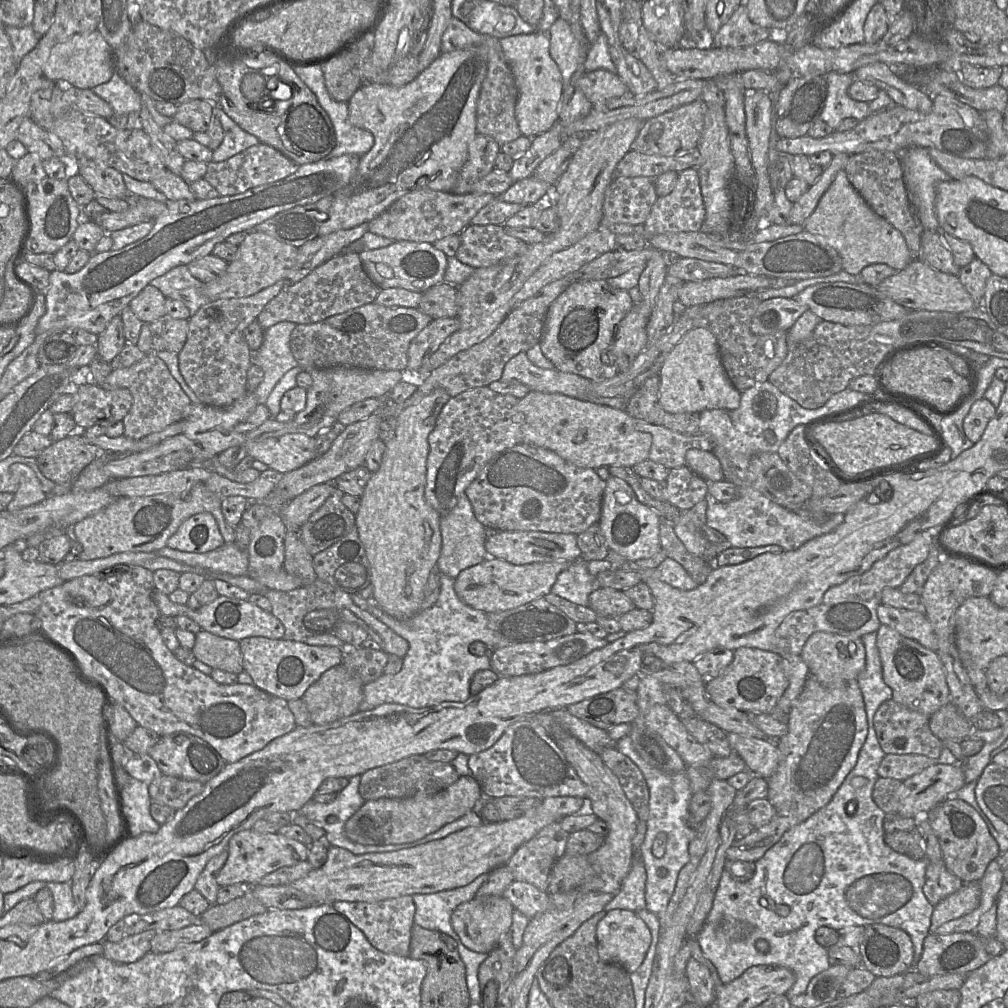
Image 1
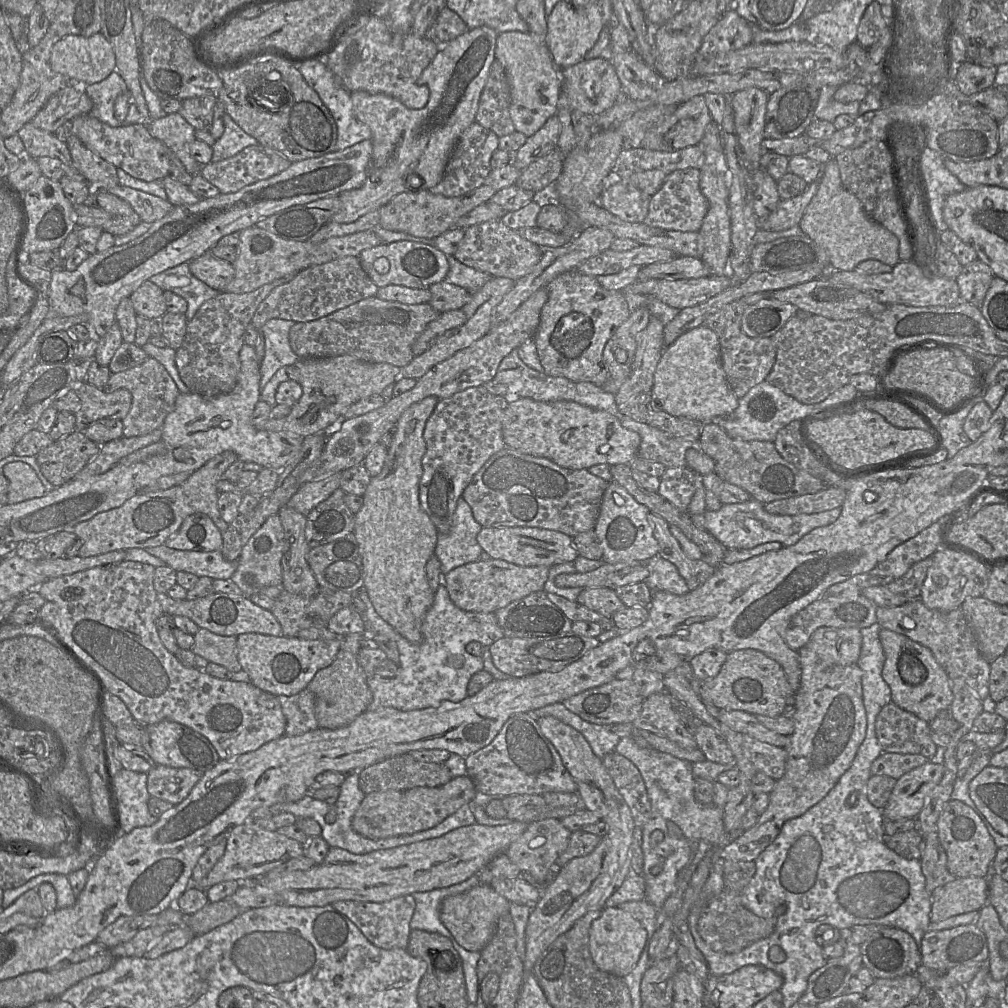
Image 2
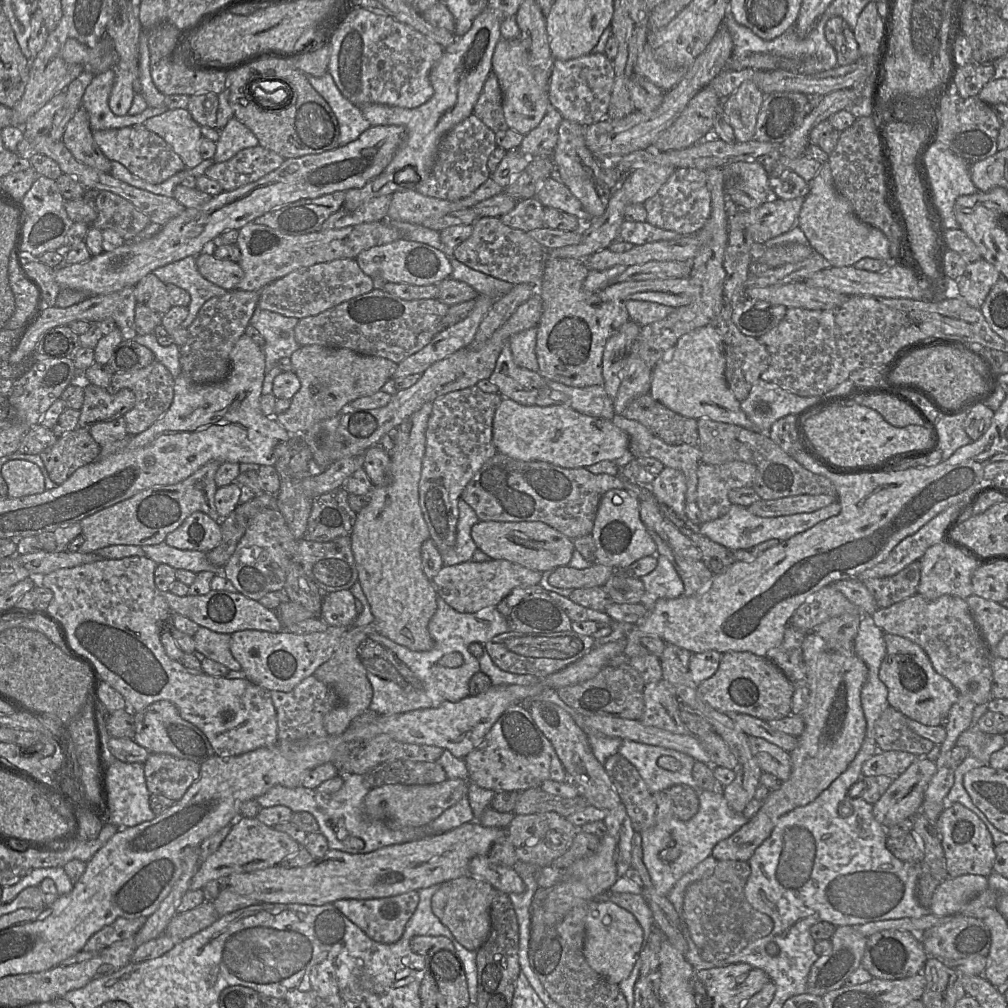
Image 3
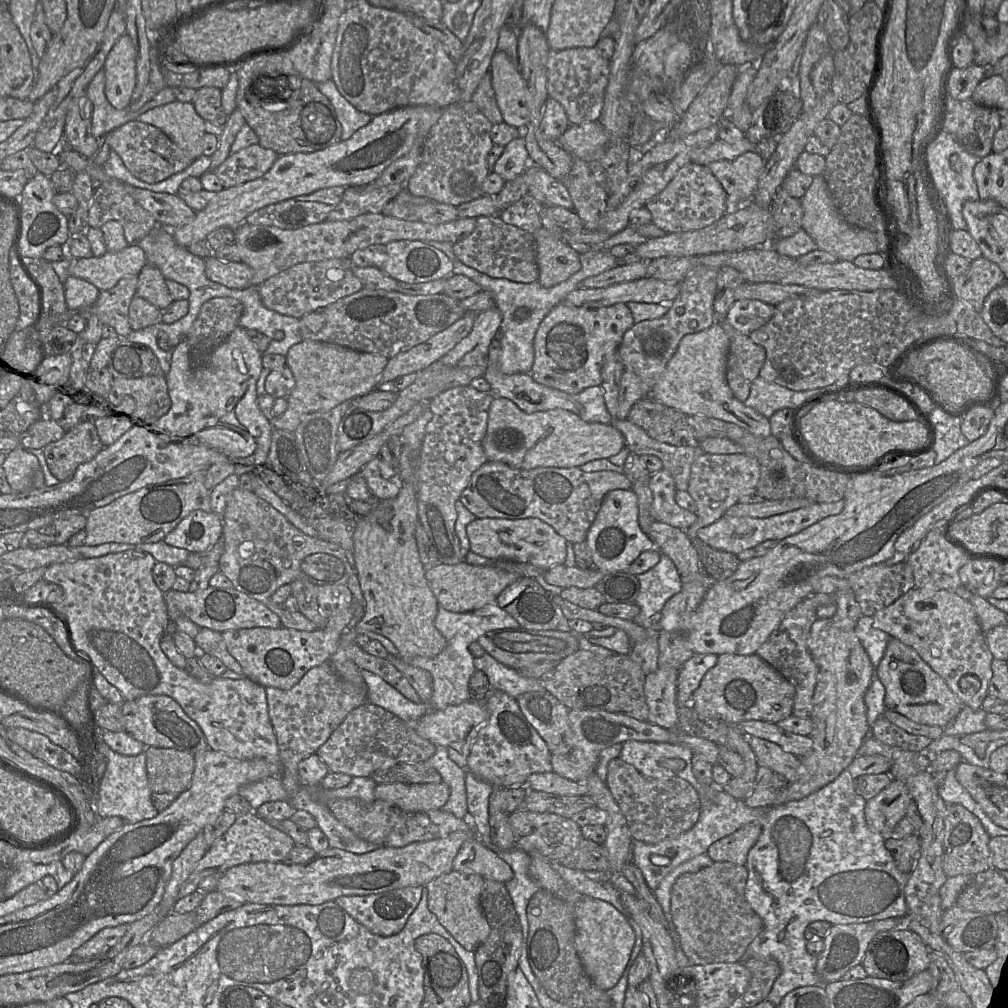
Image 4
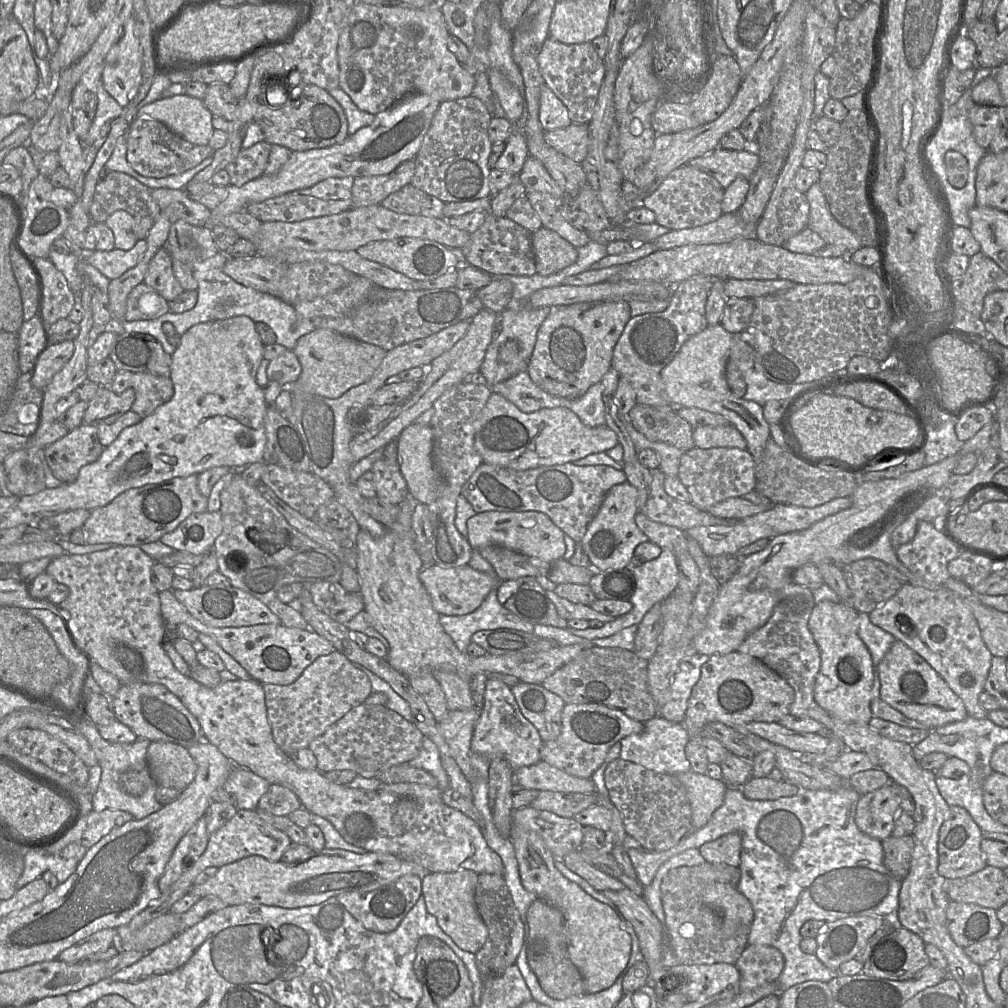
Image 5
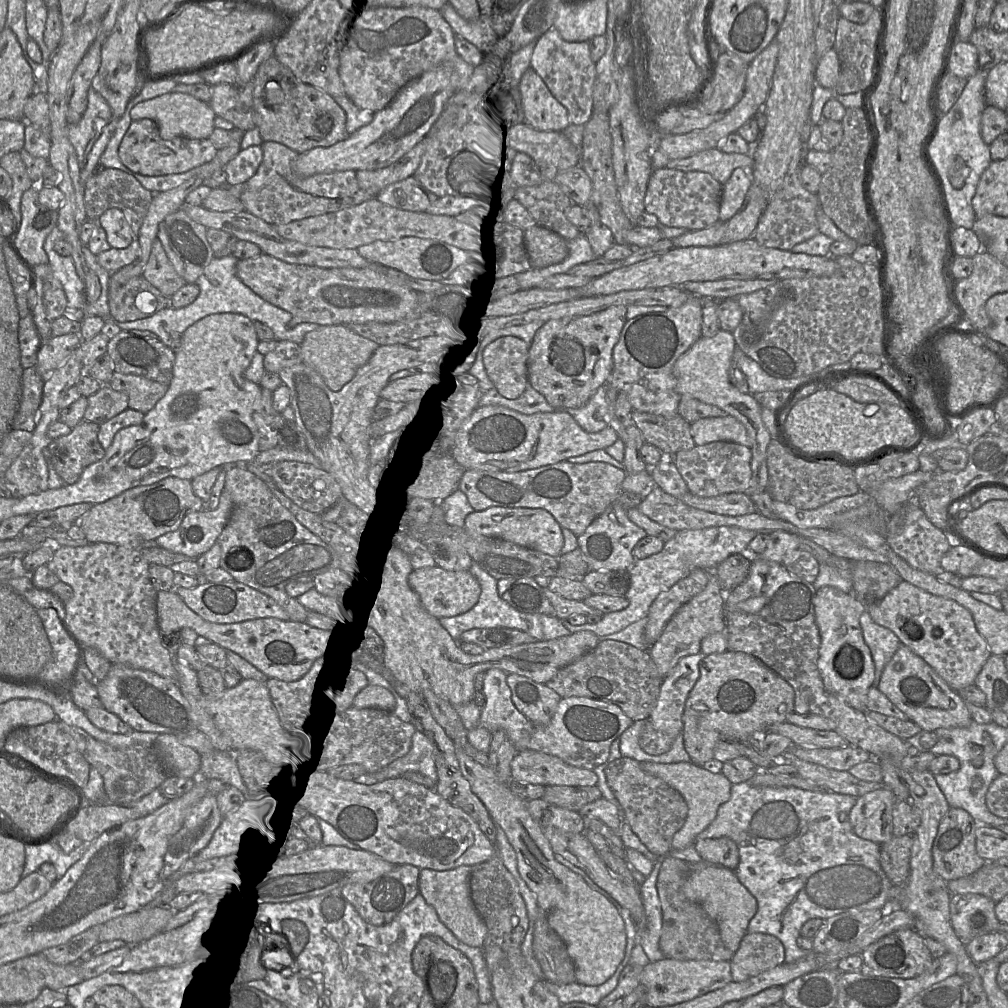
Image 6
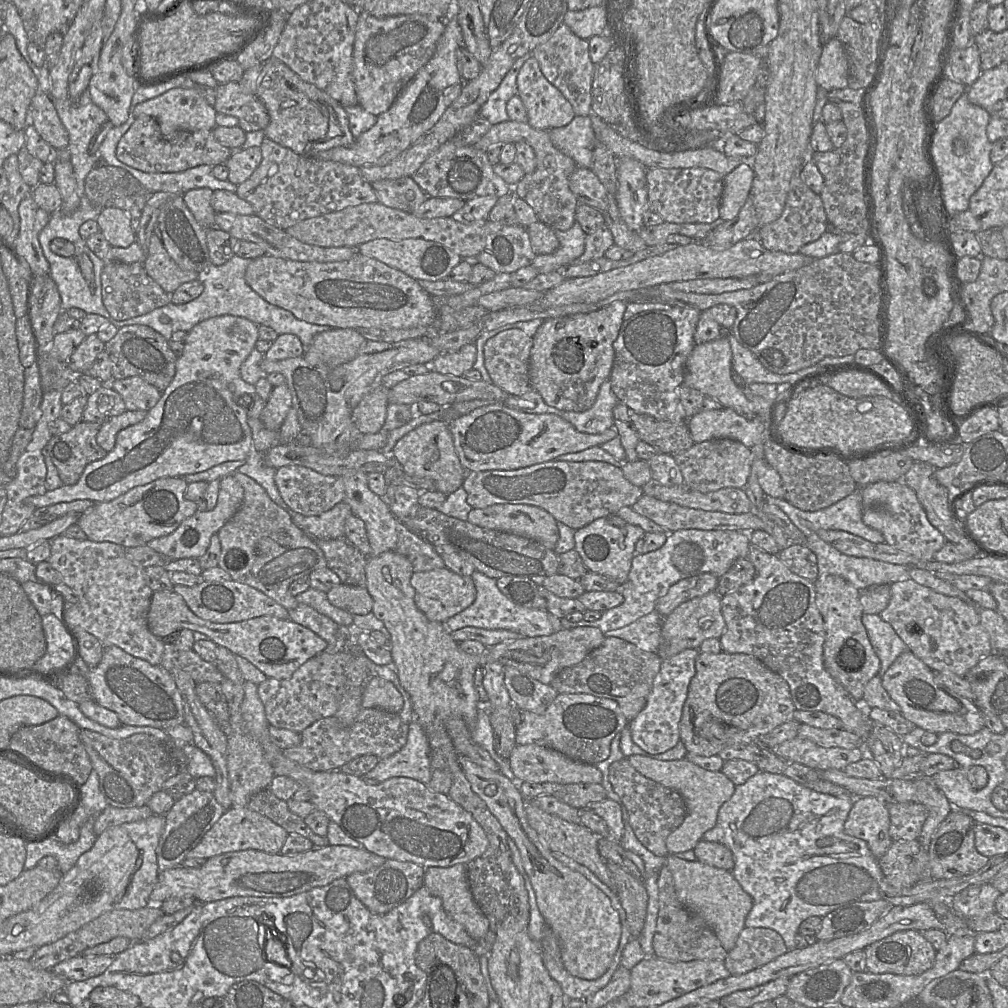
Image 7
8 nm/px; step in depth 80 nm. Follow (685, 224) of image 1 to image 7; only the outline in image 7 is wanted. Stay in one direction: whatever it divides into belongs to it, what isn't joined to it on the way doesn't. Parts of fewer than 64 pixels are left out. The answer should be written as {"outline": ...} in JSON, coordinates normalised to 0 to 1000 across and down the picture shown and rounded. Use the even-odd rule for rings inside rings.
{"outline":[[[694,166],[642,168],[644,208],[654,212],[660,220],[705,221],[713,216],[713,205],[718,188],[718,175]]]}

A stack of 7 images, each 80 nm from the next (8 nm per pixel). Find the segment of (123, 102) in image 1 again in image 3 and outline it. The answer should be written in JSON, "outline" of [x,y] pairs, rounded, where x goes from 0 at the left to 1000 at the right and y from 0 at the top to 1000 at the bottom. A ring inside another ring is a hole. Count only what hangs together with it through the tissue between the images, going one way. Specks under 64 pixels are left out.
{"outline":[[[112,67],[95,73],[83,91],[81,106],[87,112],[91,130],[118,128],[142,123],[146,118],[167,109],[165,104],[162,104],[155,107],[146,106],[142,111],[135,114],[114,114],[108,106],[108,95],[113,78],[114,70]]]}

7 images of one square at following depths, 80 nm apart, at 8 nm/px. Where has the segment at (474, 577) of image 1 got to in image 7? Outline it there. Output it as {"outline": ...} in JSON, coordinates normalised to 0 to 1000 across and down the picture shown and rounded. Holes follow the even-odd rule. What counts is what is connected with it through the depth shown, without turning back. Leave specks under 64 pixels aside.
{"outline":[[[442,563],[411,567],[407,579],[416,605],[426,615],[437,618],[465,602],[473,590],[467,571],[455,570]]]}

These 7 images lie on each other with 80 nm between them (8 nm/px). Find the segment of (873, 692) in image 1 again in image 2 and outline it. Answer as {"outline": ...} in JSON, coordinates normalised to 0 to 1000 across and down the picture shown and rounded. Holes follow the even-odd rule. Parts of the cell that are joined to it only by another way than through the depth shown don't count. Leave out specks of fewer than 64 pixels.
{"outline":[[[873,620],[853,624],[855,639],[850,660],[855,667],[855,694],[859,706],[860,722],[867,723],[873,704],[884,696],[884,686],[874,667],[878,649],[872,634]]]}

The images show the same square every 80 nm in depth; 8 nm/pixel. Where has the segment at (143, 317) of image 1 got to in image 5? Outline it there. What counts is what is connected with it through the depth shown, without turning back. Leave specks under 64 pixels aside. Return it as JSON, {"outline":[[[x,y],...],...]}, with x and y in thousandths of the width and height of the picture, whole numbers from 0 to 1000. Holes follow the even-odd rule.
{"outline":[[[164,245],[159,246],[150,257],[143,281],[154,287],[167,300],[182,291],[183,287],[172,272],[171,257]]]}

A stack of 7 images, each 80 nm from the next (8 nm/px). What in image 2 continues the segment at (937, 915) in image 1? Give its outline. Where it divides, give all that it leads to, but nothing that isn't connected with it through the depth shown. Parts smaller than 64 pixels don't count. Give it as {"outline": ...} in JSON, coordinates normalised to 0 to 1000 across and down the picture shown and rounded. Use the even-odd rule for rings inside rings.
{"outline":[[[948,871],[924,886],[924,915],[944,909],[972,904],[980,896],[980,875],[977,871]]]}

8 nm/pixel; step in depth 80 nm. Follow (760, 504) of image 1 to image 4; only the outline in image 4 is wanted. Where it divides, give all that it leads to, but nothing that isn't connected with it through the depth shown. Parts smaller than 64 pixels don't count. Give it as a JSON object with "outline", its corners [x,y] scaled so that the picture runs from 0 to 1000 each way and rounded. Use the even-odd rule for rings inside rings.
{"outline":[[[834,495],[824,499],[805,499],[800,503],[759,514],[719,511],[706,520],[692,525],[690,534],[709,545],[725,548],[731,551],[759,536],[768,535],[774,537],[782,532],[793,529],[797,525],[820,512],[832,510],[837,502],[837,495]]]}

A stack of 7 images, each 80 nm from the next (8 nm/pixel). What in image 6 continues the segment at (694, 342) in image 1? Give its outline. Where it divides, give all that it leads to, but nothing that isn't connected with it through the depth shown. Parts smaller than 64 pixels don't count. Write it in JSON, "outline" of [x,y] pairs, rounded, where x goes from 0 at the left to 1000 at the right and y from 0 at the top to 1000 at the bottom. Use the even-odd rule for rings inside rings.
{"outline":[[[714,326],[707,334],[694,334],[672,356],[668,363],[668,372],[671,377],[671,388],[675,393],[685,392],[697,400],[708,402],[738,422],[745,438],[746,472],[742,491],[746,491],[757,488],[761,483],[761,443],[765,434],[756,418],[756,404],[745,391],[734,389],[724,378],[723,367],[729,345],[727,330],[723,328]]]}

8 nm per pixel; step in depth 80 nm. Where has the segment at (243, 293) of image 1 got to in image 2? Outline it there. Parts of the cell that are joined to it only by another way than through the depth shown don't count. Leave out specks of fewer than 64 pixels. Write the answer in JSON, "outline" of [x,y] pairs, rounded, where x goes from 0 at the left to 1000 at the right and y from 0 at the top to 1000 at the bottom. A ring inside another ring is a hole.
{"outline":[[[250,224],[238,230],[233,268],[230,279],[221,290],[241,292],[250,290],[272,278],[292,274],[298,268],[317,263],[342,254],[356,254],[360,248],[377,243],[379,238],[370,228],[328,235],[316,241],[281,237],[270,230]]]}

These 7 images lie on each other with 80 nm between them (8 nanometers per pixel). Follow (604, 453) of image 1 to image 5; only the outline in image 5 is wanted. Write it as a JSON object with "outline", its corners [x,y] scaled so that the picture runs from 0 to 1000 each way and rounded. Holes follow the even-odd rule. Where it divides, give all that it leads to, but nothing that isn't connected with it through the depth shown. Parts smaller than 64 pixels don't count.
{"outline":[[[488,390],[471,419],[470,443],[479,459],[509,466],[569,458],[588,449],[601,448],[614,439],[603,423],[583,424],[561,404],[540,405],[520,410],[500,393]]]}

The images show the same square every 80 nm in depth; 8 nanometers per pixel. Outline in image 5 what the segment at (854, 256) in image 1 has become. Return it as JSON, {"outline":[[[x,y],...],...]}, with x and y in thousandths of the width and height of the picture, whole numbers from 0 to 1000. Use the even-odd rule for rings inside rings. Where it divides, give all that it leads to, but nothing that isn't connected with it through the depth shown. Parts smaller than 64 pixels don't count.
{"outline":[[[813,181],[808,182],[799,193],[804,206],[802,226],[810,230],[820,243],[837,244],[840,252],[855,245],[851,234],[824,212]]]}

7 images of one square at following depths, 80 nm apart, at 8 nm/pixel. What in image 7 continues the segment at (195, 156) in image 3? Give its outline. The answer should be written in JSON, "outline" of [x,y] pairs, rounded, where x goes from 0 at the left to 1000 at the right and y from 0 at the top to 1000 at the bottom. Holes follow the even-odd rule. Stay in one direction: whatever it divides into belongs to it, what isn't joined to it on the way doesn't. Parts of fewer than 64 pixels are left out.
{"outline":[[[176,86],[137,103],[133,116],[154,118],[163,135],[178,130],[211,129],[215,111],[192,87]]]}

